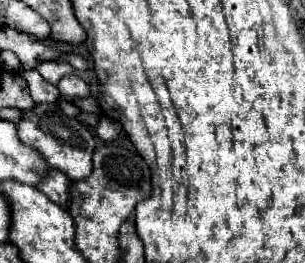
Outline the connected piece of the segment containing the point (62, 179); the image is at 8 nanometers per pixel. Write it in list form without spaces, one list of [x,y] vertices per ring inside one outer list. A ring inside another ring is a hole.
[[[50,169],[50,177],[46,177],[46,181],[42,181],[42,185],[38,185],[36,189],[42,191],[48,199],[58,203],[60,207],[66,207],[68,199],[70,199],[68,183],[70,183],[70,179],[62,171]]]

